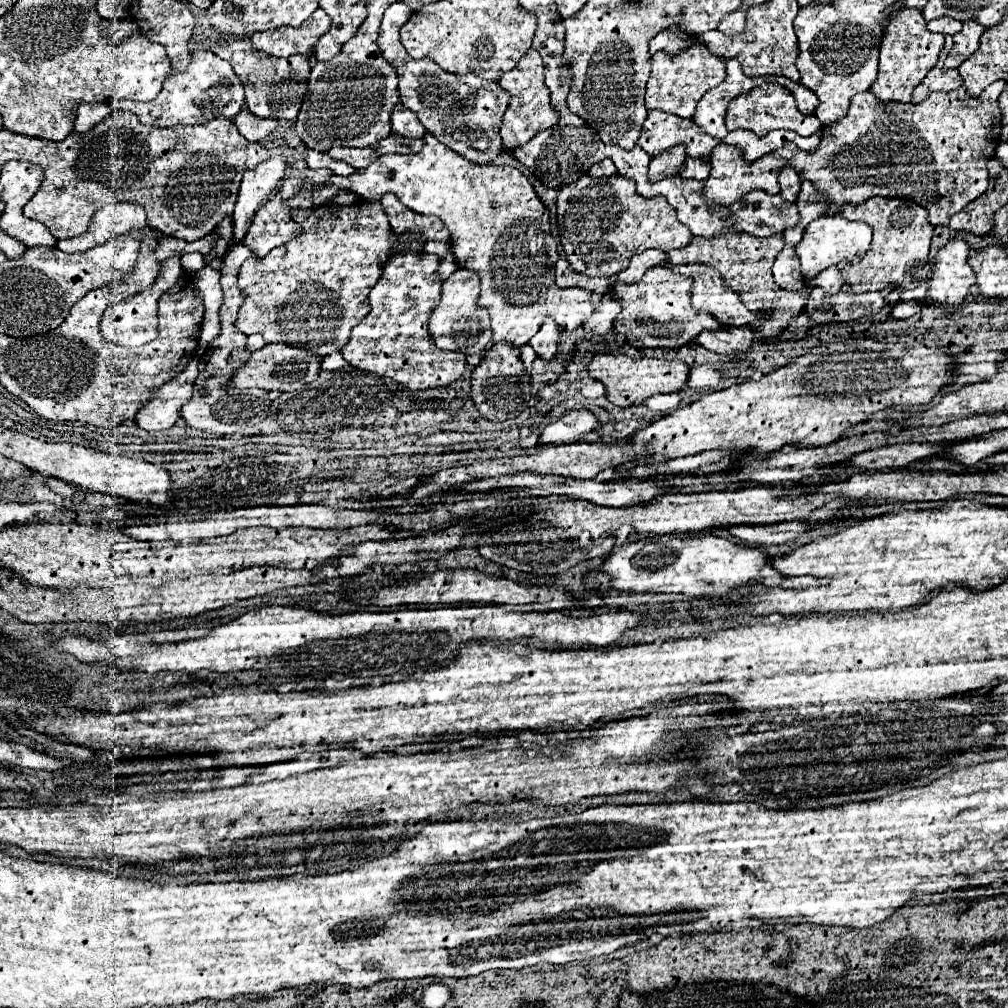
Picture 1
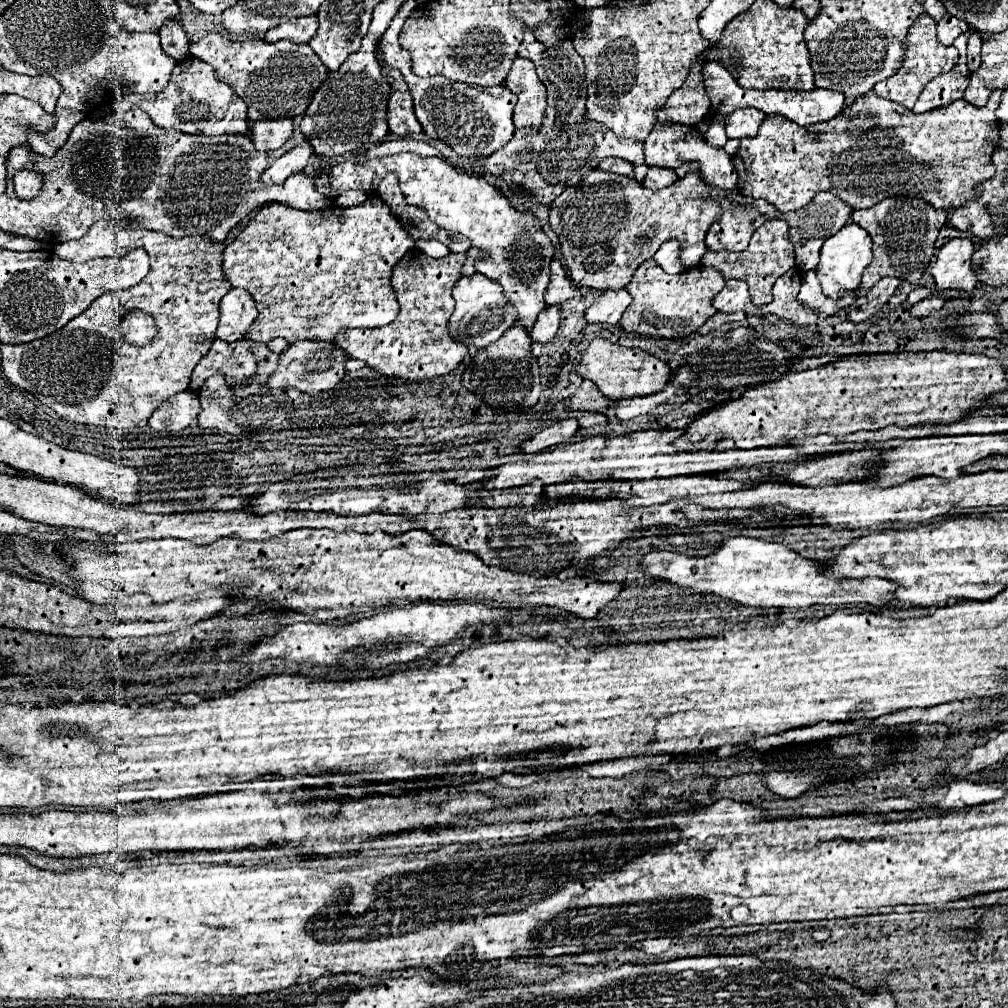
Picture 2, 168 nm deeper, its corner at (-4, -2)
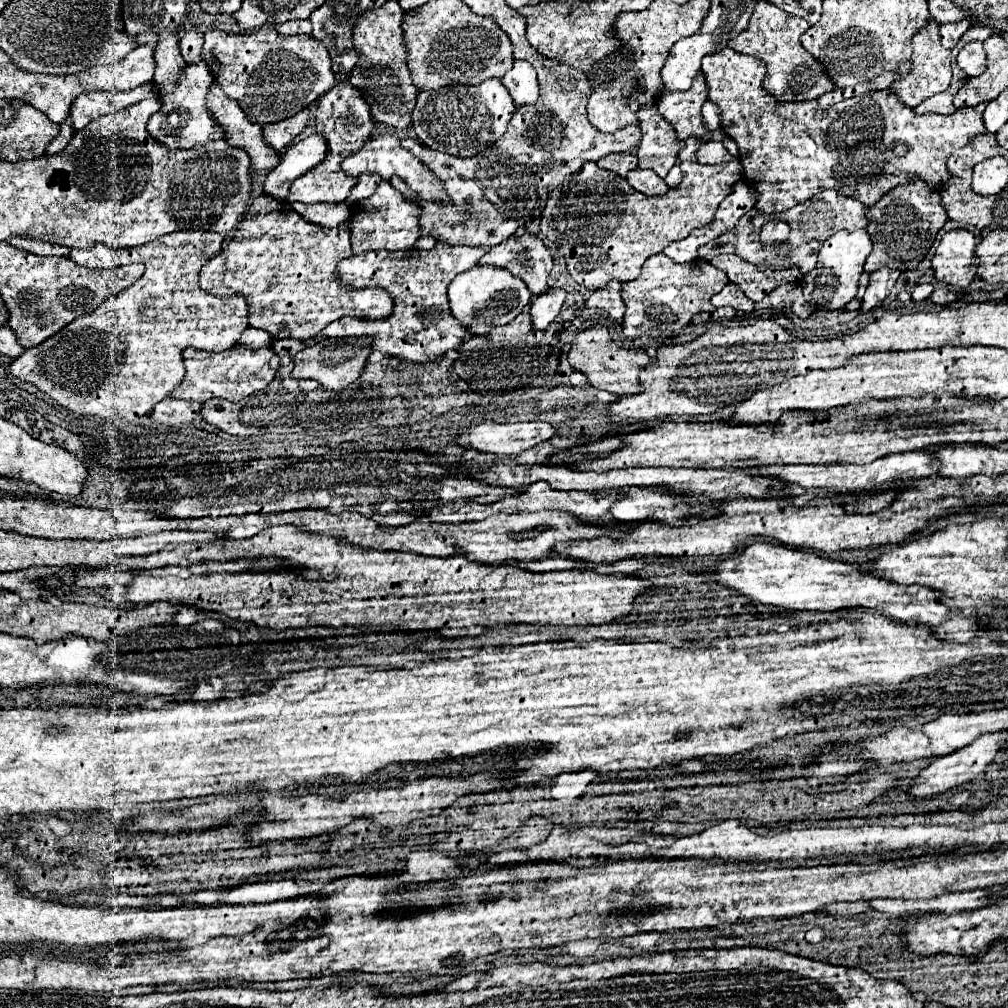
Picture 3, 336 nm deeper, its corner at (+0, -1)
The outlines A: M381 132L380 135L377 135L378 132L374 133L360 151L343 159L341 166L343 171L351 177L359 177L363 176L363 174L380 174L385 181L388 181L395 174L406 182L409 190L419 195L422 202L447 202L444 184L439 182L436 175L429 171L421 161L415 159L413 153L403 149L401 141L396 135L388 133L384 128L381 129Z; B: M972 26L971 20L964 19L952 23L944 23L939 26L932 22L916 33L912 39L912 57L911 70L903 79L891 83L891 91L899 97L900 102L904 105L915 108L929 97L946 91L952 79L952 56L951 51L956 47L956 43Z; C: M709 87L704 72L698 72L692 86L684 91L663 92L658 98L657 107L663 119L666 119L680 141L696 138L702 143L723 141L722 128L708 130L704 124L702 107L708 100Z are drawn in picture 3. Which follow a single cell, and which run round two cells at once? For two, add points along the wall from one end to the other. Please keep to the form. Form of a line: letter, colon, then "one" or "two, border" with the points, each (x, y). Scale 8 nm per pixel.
A: one
B: two, border (939, 26), (939, 40), (946, 48), (951, 49)
C: one

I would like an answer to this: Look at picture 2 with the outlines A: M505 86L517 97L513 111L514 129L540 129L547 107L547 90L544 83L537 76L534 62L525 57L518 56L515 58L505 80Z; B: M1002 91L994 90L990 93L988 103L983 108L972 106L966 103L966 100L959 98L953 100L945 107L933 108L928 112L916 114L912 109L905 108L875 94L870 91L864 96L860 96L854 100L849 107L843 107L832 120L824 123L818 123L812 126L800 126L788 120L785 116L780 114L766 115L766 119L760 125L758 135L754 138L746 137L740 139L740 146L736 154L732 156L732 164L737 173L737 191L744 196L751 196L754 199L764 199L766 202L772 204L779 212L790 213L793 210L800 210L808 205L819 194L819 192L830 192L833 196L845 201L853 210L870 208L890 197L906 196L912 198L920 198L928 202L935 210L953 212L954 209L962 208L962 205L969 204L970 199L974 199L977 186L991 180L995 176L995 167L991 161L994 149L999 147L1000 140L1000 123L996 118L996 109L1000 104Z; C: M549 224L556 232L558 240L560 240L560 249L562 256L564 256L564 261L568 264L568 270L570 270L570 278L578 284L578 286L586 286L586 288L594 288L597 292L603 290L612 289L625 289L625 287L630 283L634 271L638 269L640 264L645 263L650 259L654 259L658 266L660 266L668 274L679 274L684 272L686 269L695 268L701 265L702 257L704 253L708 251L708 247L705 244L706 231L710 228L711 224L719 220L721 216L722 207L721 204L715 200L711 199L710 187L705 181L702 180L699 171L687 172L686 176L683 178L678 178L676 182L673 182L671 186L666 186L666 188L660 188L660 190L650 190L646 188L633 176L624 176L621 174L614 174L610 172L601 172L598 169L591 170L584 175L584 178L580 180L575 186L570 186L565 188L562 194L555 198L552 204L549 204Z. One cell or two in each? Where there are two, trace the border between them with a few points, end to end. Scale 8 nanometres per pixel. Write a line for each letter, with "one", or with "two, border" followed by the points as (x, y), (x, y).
A: one
B: one
C: two, border (653, 258), (653, 254), (668, 239), (674, 239), (679, 244), (678, 257), (686, 268)

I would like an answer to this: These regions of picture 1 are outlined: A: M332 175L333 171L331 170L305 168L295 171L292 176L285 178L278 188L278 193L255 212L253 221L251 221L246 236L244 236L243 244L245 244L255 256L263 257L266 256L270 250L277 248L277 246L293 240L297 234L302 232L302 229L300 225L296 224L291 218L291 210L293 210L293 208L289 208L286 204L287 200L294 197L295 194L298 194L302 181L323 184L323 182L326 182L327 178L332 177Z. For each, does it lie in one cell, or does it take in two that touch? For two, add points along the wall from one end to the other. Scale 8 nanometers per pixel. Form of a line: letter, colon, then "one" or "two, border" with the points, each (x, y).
A: one

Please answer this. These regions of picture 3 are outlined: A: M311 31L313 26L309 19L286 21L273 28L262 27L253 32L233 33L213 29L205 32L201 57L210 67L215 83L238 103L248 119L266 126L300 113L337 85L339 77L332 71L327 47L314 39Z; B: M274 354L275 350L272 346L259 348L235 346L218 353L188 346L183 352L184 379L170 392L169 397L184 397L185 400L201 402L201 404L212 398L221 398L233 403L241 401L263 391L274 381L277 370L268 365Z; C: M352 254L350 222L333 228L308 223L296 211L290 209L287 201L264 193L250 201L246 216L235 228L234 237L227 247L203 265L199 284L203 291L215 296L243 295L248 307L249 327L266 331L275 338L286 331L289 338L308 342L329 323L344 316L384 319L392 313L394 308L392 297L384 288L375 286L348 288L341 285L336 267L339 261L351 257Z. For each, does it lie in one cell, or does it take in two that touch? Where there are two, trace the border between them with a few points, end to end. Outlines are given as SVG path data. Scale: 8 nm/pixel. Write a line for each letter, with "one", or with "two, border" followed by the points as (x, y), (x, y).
A: two, border (273, 28), (284, 35), (310, 34)
B: one
C: one

